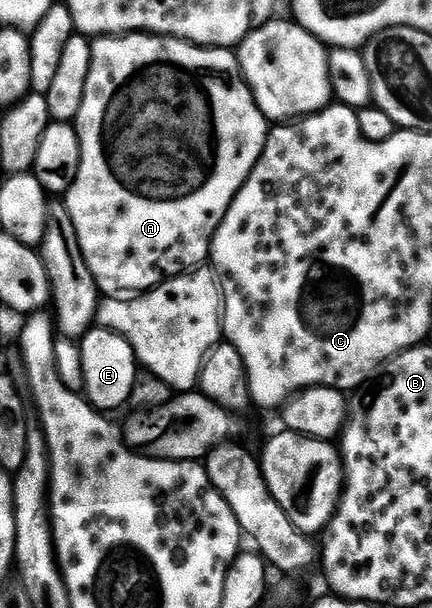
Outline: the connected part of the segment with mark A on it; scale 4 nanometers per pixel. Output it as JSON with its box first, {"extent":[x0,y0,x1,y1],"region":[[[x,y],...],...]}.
{"extent":[66,33,270,296],"region":[[[142,33],[125,34],[123,36],[100,36],[92,42],[92,59],[90,60],[90,76],[86,80],[86,96],[82,96],[82,108],[78,112],[76,119],[74,119],[74,125],[76,127],[76,135],[80,141],[80,167],[78,168],[78,176],[74,180],[74,184],[68,189],[66,201],[68,211],[70,212],[70,220],[74,220],[74,232],[78,232],[78,244],[82,248],[86,264],[94,276],[96,289],[104,296],[124,296],[129,292],[147,292],[156,286],[161,286],[163,282],[168,281],[170,278],[177,278],[179,274],[186,274],[203,267],[209,261],[212,253],[212,237],[216,234],[216,229],[222,224],[226,212],[231,208],[236,194],[244,187],[244,182],[251,176],[252,169],[262,156],[270,129],[269,119],[265,118],[264,113],[258,108],[256,97],[252,95],[251,88],[244,81],[243,74],[240,73],[240,59],[231,49],[196,46],[192,42],[183,42],[181,38],[169,38],[167,36]]]}

